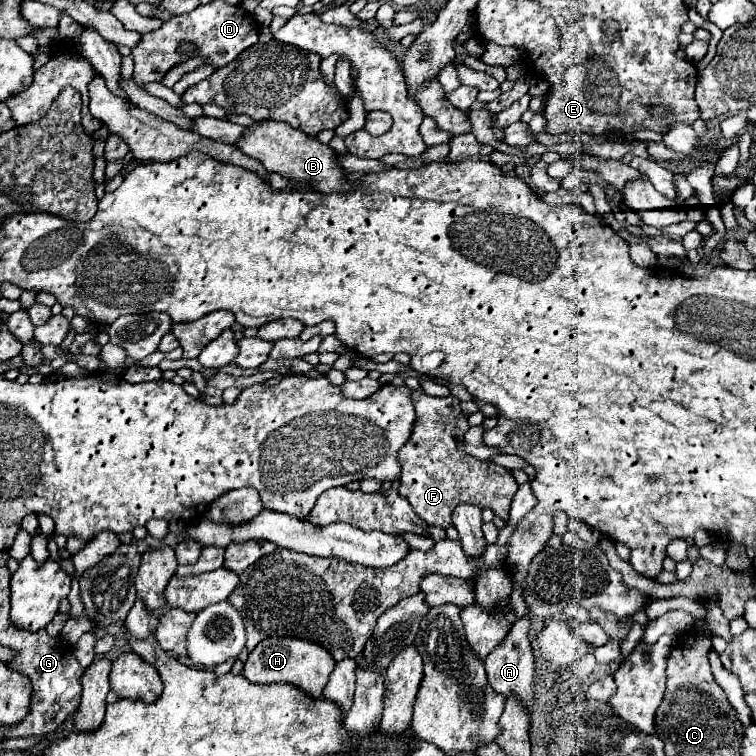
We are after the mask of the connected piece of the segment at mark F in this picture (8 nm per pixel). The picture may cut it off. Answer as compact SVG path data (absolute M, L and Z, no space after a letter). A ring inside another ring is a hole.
M419 386L411 394L413 406L417 410L417 422L411 438L399 450L401 464L401 488L399 494L409 500L413 510L431 526L449 528L453 526L451 514L459 504L477 504L481 508L491 508L495 516L507 520L511 500L519 488L513 472L495 466L493 462L477 460L465 452L463 436L469 430L467 414L461 412L459 400L455 396L435 398L423 392Z

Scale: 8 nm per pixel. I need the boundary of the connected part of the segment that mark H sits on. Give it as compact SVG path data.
M267 638L259 642L255 650L249 654L243 668L243 676L255 684L275 684L275 682L293 684L307 696L313 696L313 700L317 700L321 698L333 668L335 668L333 656L315 642L305 642L301 638Z

